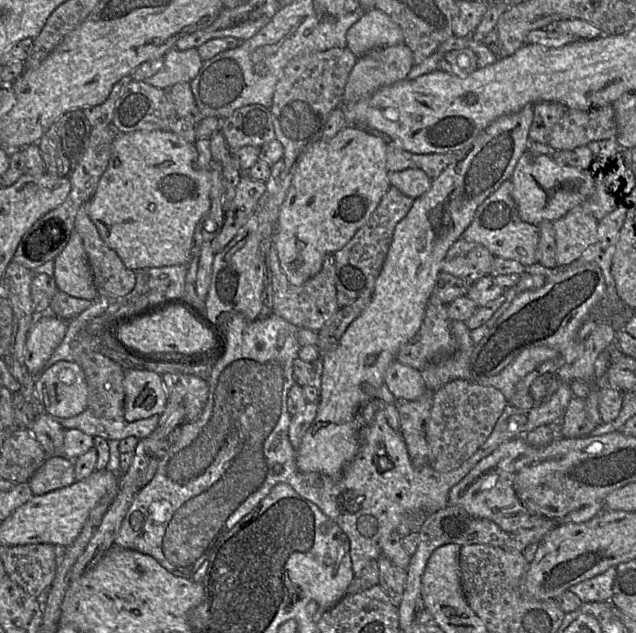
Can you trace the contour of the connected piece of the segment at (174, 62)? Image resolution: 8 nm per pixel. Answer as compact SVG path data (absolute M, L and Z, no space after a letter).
M197 48L169 50L163 57L163 67L144 81L151 86L168 89L177 83L189 83L203 64Z

